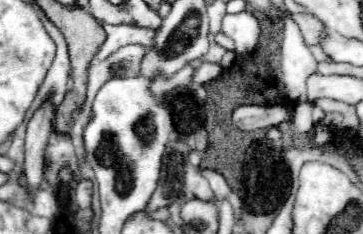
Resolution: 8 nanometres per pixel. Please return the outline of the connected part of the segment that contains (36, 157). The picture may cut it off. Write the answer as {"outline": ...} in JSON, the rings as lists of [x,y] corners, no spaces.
{"outline":[[[51,97],[33,113],[27,123],[27,137],[25,137],[25,179],[27,189],[37,191],[39,183],[43,181],[43,157],[47,139],[51,135],[51,123],[55,117],[55,105]]]}

